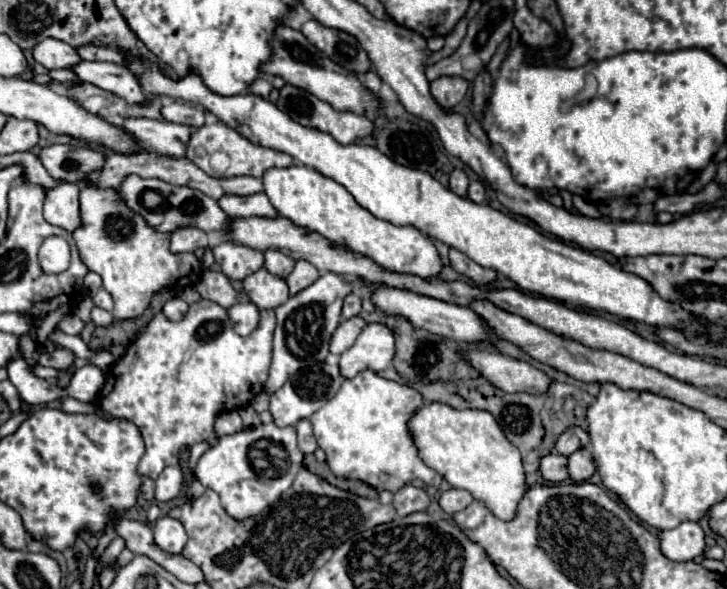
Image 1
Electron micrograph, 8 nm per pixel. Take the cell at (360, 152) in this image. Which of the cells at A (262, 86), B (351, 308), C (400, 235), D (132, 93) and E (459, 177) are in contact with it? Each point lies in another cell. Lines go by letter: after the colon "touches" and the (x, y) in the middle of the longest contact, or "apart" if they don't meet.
A: touches (257, 95)
B: apart
C: touches (364, 207)
D: touches (136, 79)
E: touches (456, 193)

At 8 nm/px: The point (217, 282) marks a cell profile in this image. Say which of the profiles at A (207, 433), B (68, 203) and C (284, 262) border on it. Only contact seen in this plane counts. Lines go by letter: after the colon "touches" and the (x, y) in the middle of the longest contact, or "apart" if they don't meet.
A: touches (216, 302)
B: apart
C: apart

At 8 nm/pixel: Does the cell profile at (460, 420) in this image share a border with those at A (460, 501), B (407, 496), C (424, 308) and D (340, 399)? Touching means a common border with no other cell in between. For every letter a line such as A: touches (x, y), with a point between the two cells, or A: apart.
A: touches (463, 489)
B: apart
C: apart
D: touches (416, 447)

